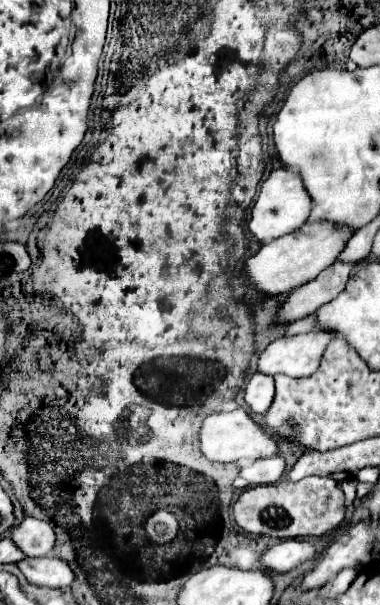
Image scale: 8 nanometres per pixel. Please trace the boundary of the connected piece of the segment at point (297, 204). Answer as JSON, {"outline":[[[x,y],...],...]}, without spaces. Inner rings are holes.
{"outline":[[[274,169],[260,187],[258,199],[256,199],[250,219],[248,219],[248,231],[260,245],[270,243],[272,239],[278,239],[282,235],[288,235],[288,233],[300,229],[300,225],[304,225],[304,221],[308,219],[310,209],[312,209],[312,201],[302,185],[300,175],[286,171],[286,169]]]}

